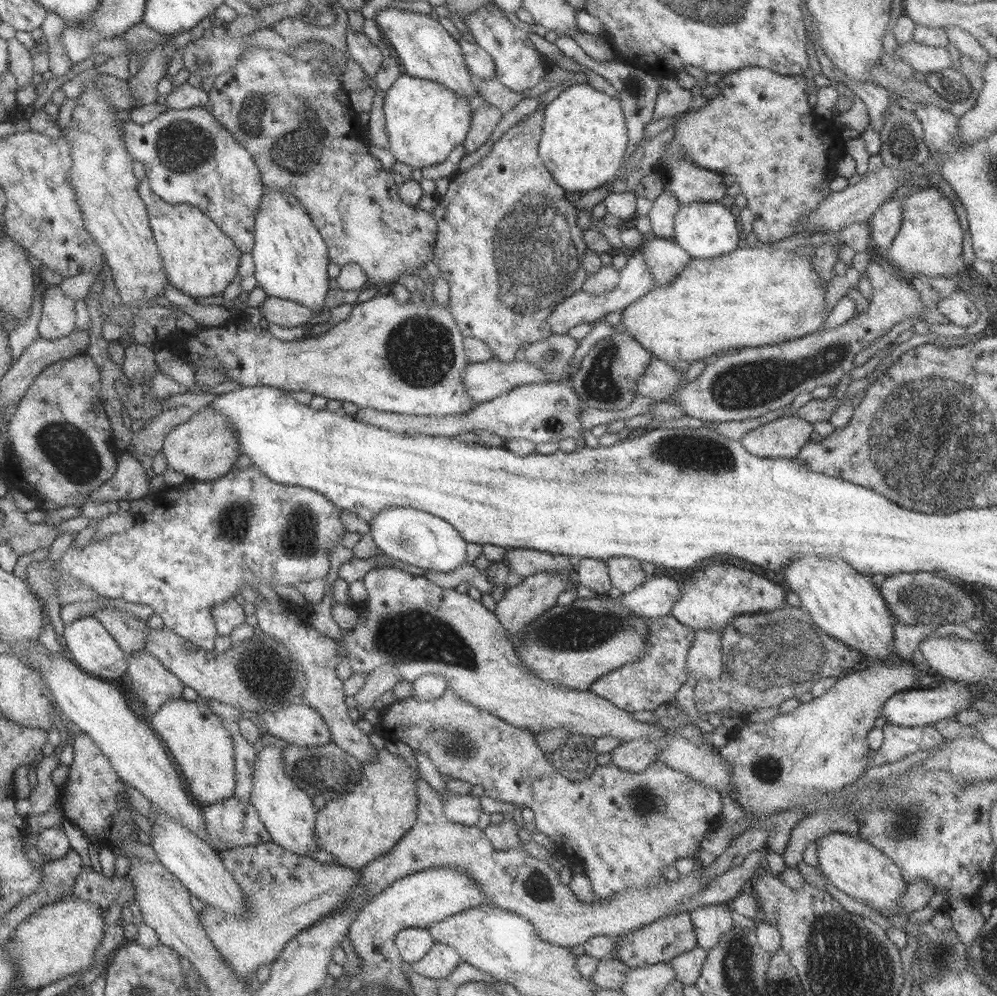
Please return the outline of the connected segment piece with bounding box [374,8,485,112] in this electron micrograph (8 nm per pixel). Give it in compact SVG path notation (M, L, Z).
M396 8L380 10L374 20L380 26L379 30L390 40L406 74L446 85L456 94L467 98L466 102L472 112L485 105L477 91L476 79L466 66L460 45L438 21L433 20L430 15Z

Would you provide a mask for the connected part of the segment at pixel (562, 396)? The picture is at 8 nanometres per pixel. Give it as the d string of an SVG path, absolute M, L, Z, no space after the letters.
M560 380L514 387L510 392L501 394L501 396L488 402L478 403L470 412L463 412L454 416L403 415L359 408L355 418L360 422L396 434L455 437L480 429L497 434L504 440L524 438L534 442L534 445L540 445L543 442L559 442L566 437L572 437L576 440L580 436L583 437L581 418L579 418L583 408L584 404L574 392L569 380Z

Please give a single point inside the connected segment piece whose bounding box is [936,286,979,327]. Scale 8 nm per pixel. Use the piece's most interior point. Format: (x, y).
(958, 308)

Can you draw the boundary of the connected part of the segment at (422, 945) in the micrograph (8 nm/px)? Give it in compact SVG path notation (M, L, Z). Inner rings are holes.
M408 928L396 936L395 946L407 966L418 963L434 945L430 932L424 928Z

